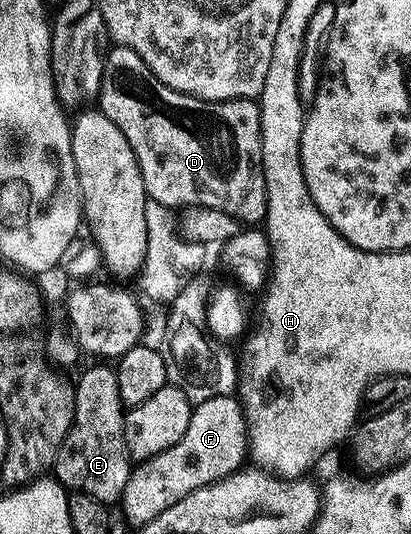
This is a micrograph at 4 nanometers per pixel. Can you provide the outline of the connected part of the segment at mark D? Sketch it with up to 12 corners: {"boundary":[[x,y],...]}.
{"boundary":[[105,58],[148,199],[264,221],[261,110]]}

